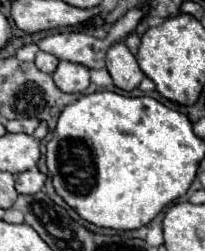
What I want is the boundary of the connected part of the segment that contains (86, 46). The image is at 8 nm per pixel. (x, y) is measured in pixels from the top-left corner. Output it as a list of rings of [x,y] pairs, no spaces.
[[[69,31],[69,33],[55,33],[39,41],[39,49],[55,55],[61,61],[71,61],[85,65],[89,69],[105,67],[105,51],[115,41],[111,37],[97,39],[83,31]]]

